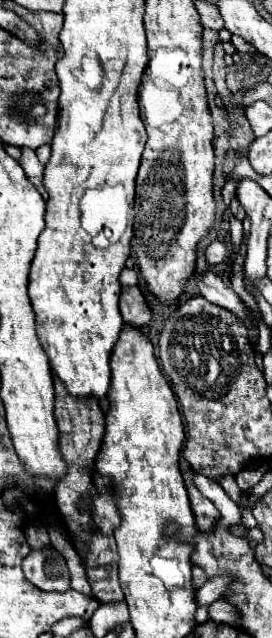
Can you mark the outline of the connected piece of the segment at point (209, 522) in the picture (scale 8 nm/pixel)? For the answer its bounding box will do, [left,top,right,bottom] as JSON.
[184,471,220,533]

